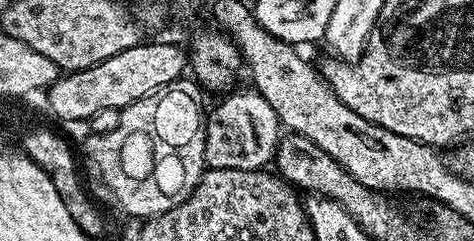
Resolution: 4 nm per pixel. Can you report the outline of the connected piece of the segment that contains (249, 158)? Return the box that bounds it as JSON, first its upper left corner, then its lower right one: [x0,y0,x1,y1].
[205,92,281,169]

